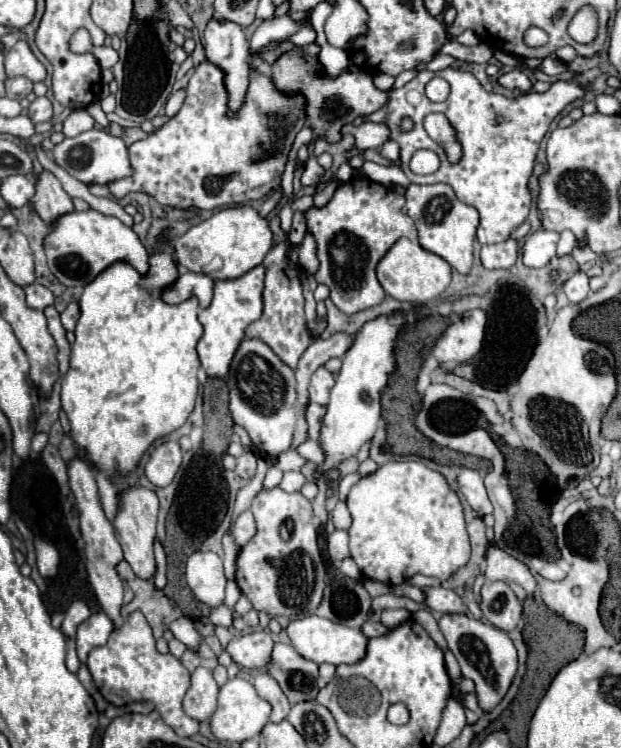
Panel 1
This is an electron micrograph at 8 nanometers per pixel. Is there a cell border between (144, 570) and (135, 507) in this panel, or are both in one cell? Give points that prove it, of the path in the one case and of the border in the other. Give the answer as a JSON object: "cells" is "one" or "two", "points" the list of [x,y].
{"cells":"one","points":[[144,537]]}

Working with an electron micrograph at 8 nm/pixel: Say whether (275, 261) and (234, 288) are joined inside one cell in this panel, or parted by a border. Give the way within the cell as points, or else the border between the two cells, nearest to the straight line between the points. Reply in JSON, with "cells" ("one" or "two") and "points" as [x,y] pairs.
{"cells":"two","points":[[246,338],[247,327],[257,321],[257,319],[260,319],[263,312],[262,294],[266,273],[263,264]]}

